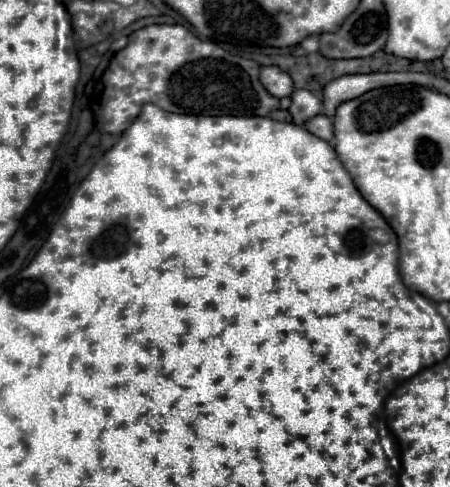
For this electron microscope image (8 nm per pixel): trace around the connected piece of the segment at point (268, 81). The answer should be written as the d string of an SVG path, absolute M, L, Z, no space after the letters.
M262 66L260 70L260 82L262 86L274 96L274 98L284 98L292 94L292 78L282 72L276 66Z

